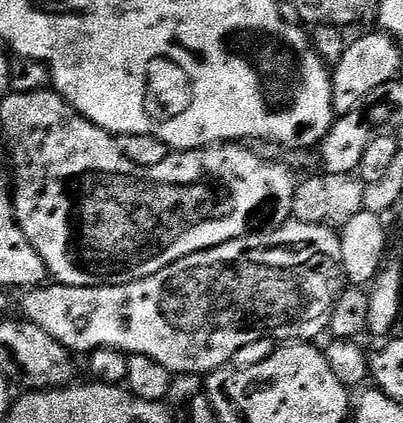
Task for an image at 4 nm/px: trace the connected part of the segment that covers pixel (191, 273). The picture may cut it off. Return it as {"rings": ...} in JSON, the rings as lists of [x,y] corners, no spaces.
{"rings":[[[289,218],[277,223],[275,226],[277,228],[272,228],[269,232],[256,230],[237,240],[222,242],[222,246],[214,246],[201,252],[195,252],[170,266],[166,266],[162,270],[158,270],[158,274],[141,276],[135,280],[118,284],[103,284],[97,288],[79,288],[78,286],[66,286],[55,282],[49,283],[47,286],[37,286],[21,295],[24,296],[20,300],[20,308],[24,311],[23,319],[29,324],[46,330],[46,334],[50,334],[50,338],[54,338],[63,348],[68,349],[73,354],[79,354],[79,352],[91,354],[97,348],[116,348],[125,354],[154,358],[154,362],[162,362],[162,366],[166,366],[166,370],[179,375],[181,372],[184,376],[201,375],[200,377],[203,377],[209,372],[216,372],[231,361],[228,359],[235,352],[240,352],[243,348],[248,348],[251,344],[258,343],[259,340],[304,342],[309,338],[316,338],[312,336],[318,335],[320,331],[323,333],[327,329],[328,314],[331,312],[332,307],[336,305],[336,299],[339,298],[342,285],[346,280],[344,269],[340,266],[340,233],[335,227],[333,229],[328,228],[329,225],[327,223],[307,224],[295,218]]]}

